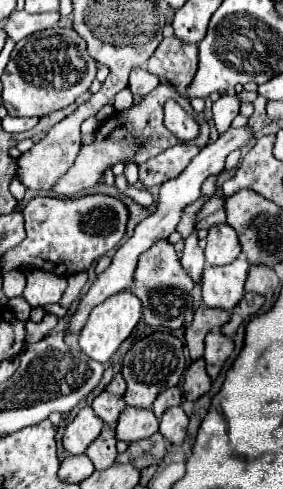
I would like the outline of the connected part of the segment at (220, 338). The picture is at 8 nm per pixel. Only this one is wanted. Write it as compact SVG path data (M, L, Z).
M212 330L206 336L206 352L204 352L204 360L206 360L206 372L210 378L216 378L224 366L224 362L228 360L228 356L234 350L234 342L224 336L218 330Z

